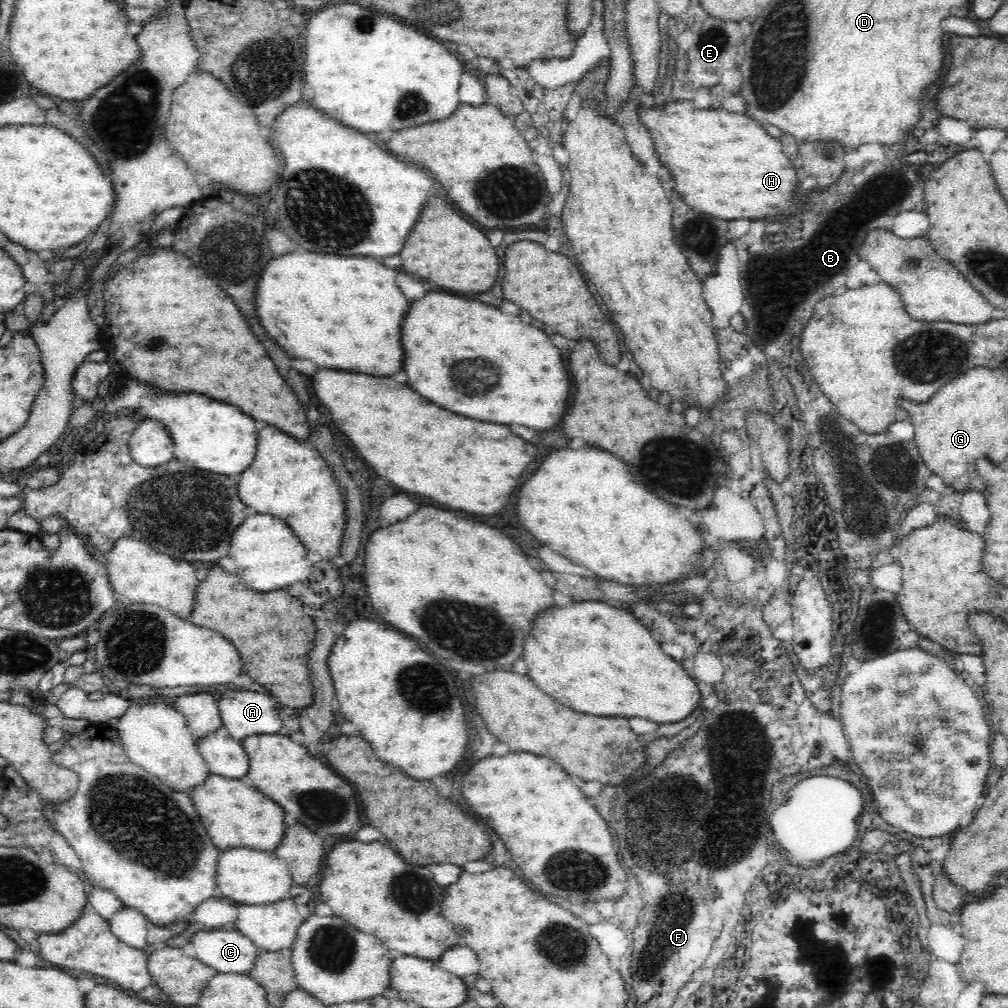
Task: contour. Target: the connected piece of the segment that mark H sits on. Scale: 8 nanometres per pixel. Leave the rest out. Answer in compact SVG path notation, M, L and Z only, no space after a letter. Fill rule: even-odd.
M671 100L662 104L638 108L638 117L642 125L648 129L650 138L656 147L660 162L668 166L676 182L676 192L690 204L690 208L718 216L722 220L738 220L738 218L774 218L778 214L798 212L798 204L792 198L798 196L794 188L798 186L796 168L784 156L778 140L768 136L752 118L732 114L720 108L700 110L692 100Z

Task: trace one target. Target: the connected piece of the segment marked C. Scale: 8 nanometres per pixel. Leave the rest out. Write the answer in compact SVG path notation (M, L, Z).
M207 929L206 932L196 932L189 942L194 948L194 958L204 963L204 965L214 969L218 973L244 974L254 968L257 948L252 941L236 929Z

